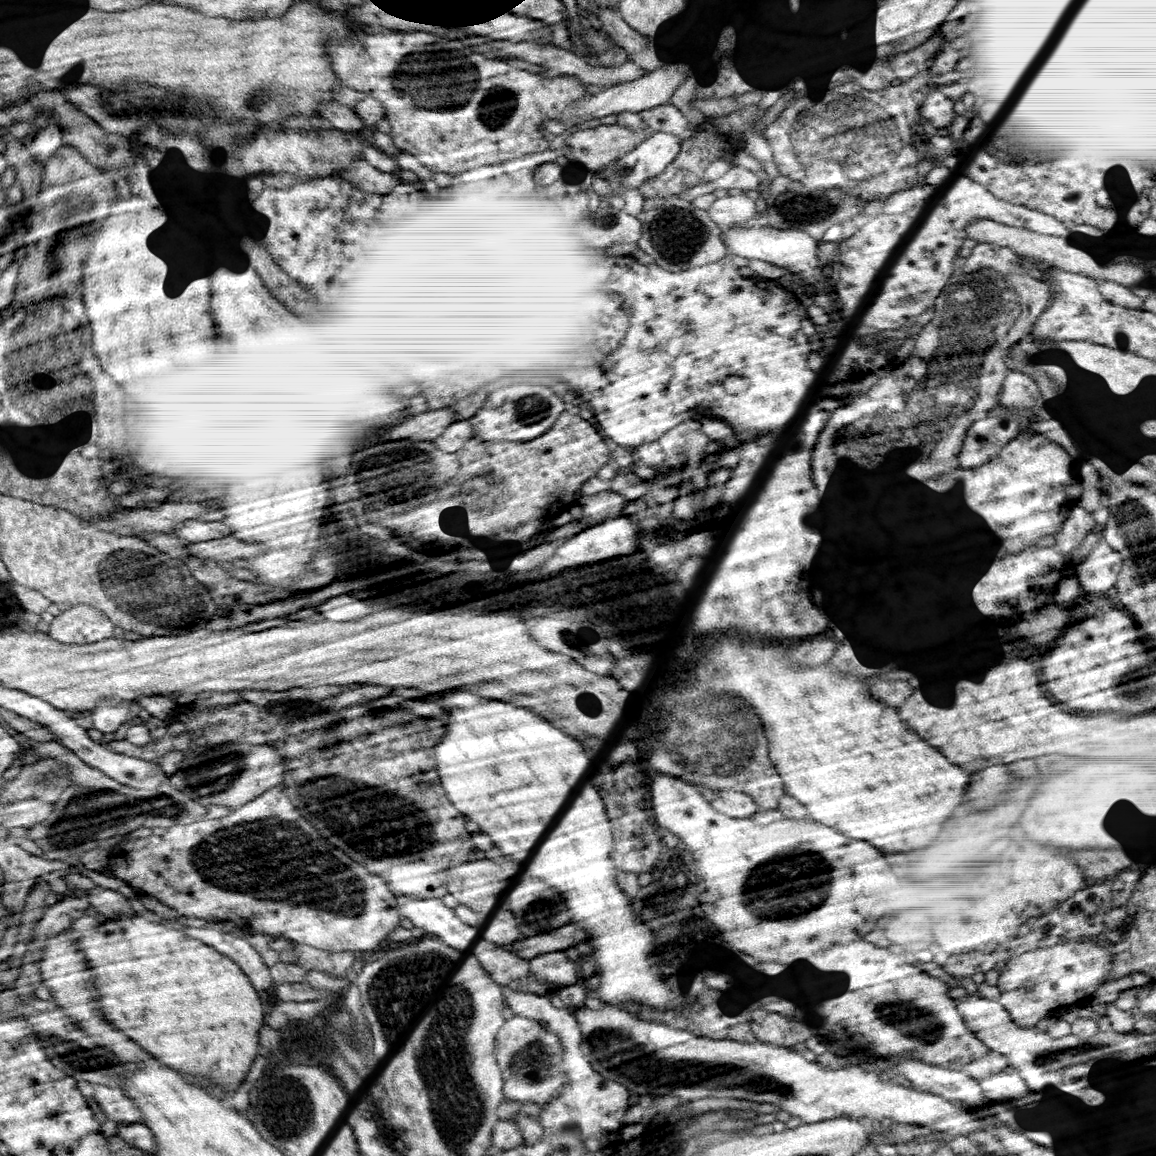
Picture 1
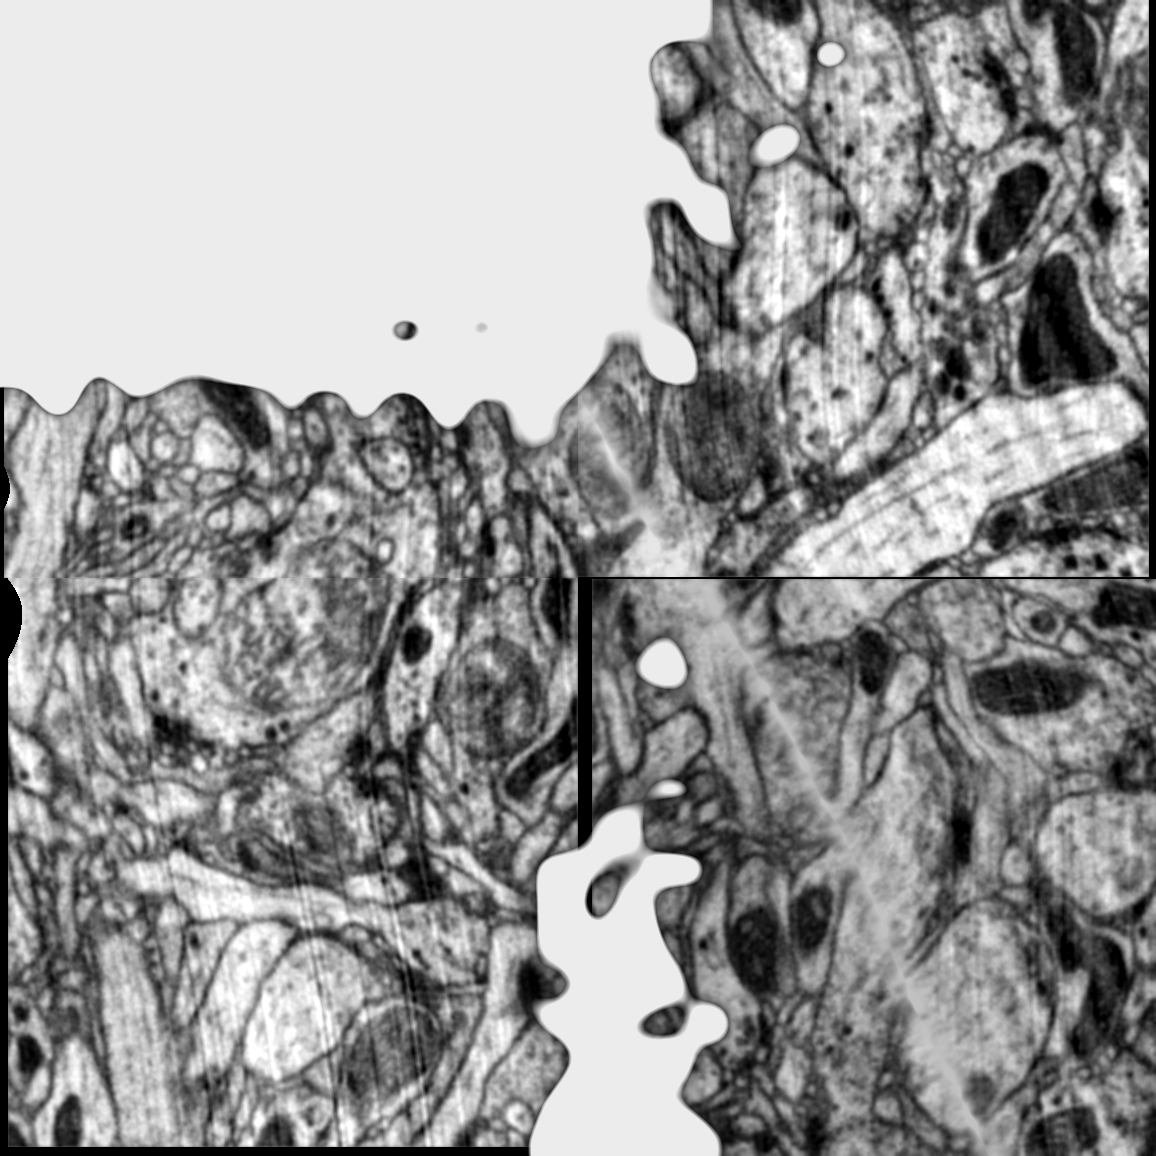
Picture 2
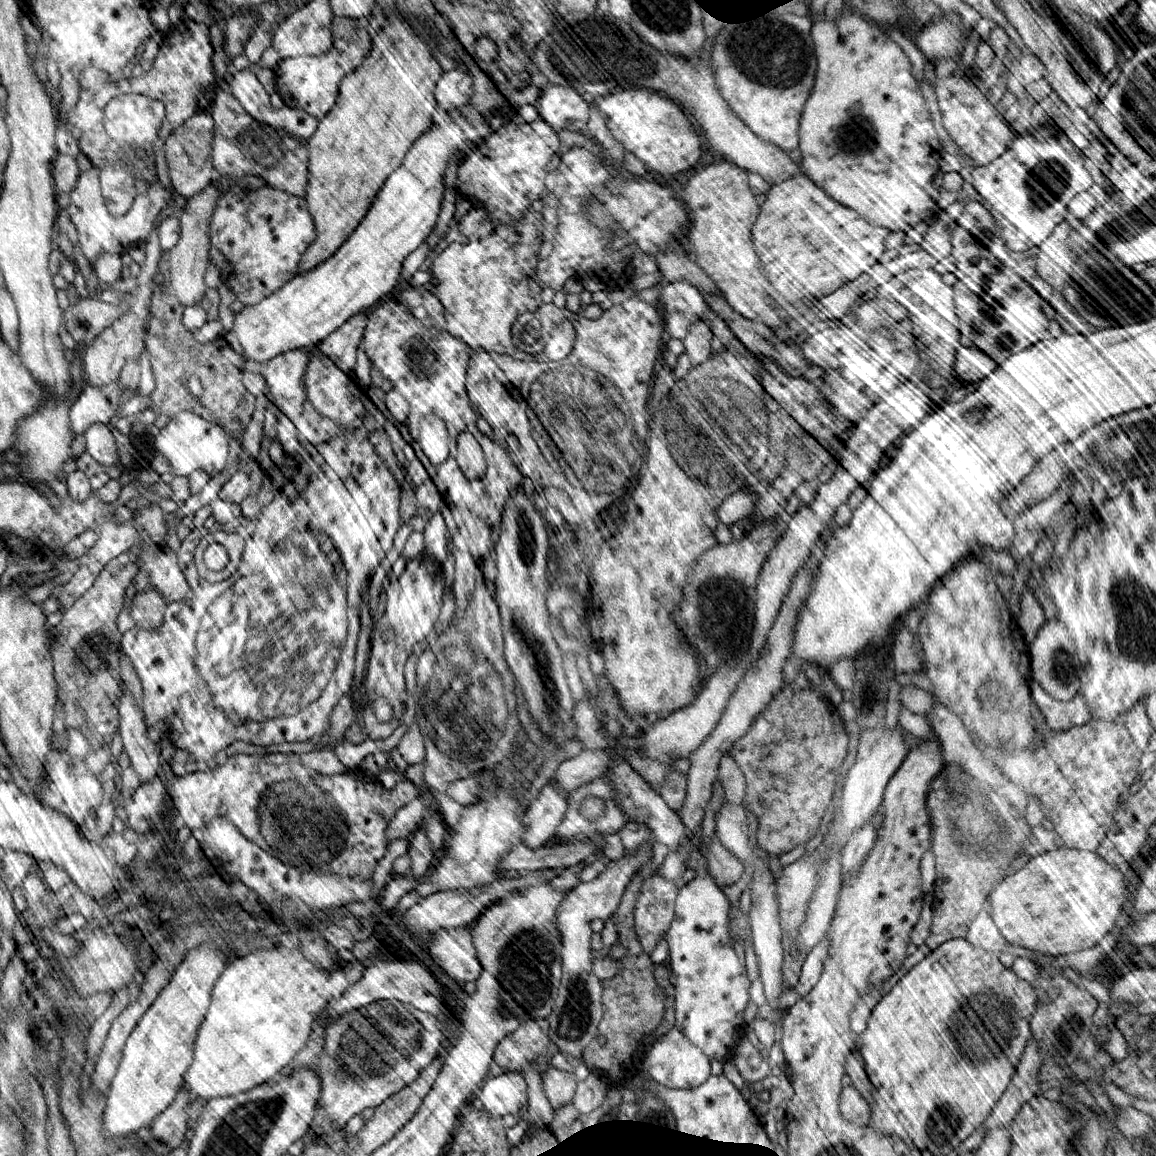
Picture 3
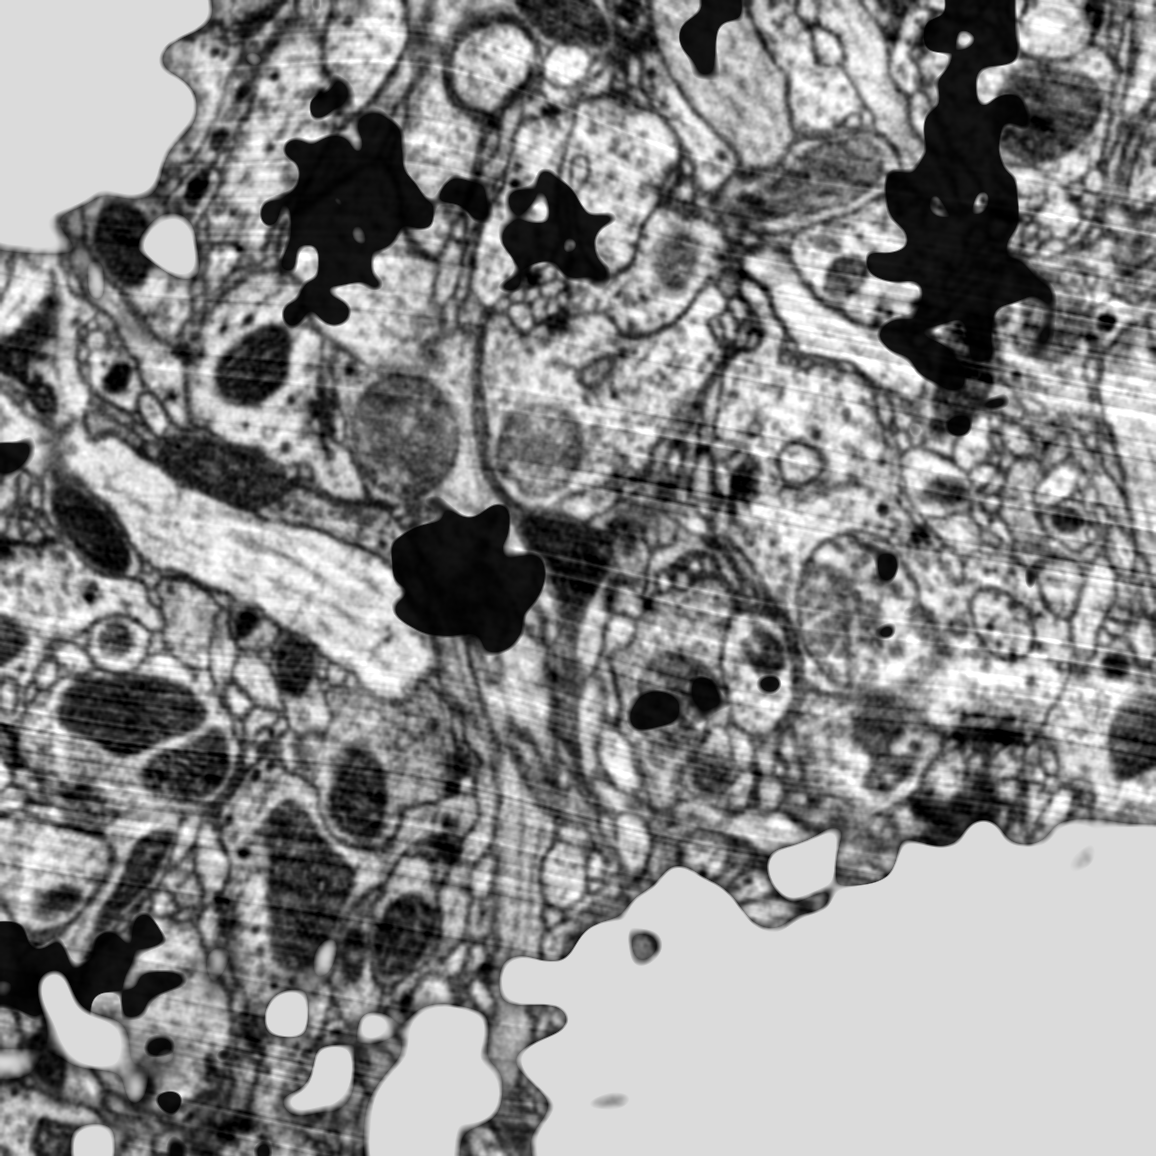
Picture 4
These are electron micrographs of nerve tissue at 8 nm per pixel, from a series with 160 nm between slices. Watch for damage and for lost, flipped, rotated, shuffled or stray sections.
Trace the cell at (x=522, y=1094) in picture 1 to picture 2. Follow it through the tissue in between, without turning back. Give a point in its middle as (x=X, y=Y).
(x=1040, y=623)

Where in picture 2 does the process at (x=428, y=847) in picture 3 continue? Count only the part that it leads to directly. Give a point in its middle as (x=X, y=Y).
(x=433, y=819)

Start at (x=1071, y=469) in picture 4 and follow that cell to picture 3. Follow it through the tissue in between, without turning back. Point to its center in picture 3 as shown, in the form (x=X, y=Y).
(x=102, y=446)

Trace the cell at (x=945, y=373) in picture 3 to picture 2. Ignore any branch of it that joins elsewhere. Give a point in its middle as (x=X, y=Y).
(x=902, y=347)

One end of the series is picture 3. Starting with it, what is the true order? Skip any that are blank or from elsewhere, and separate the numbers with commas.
3, 2, 4, 1

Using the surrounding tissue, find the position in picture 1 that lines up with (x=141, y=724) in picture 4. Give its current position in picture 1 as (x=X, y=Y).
(x=435, y=1035)

